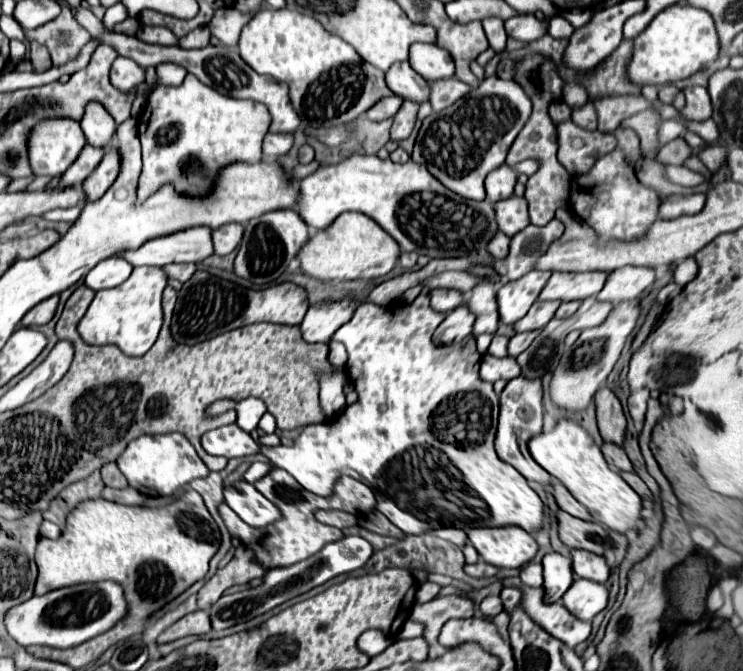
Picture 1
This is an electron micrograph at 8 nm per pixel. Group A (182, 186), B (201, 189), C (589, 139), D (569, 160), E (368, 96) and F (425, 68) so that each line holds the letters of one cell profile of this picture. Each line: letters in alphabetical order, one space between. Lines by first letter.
A B
C D
E
F

